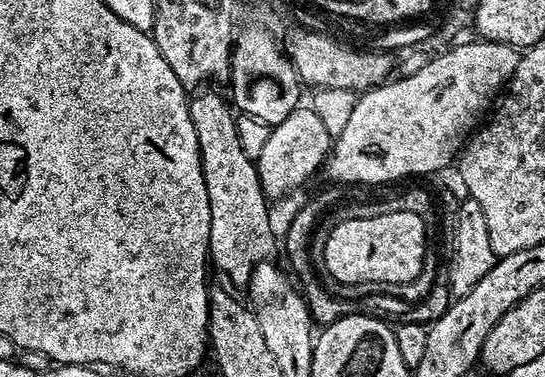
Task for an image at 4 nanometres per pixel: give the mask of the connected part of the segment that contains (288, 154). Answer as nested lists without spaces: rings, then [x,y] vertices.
[[[300,106],[284,118],[284,122],[273,125],[268,134],[268,142],[264,145],[264,151],[260,153],[257,160],[258,177],[262,183],[264,194],[271,201],[278,200],[281,196],[286,196],[289,192],[294,192],[314,171],[321,169],[328,159],[328,153],[332,148],[332,138],[328,130],[324,130],[324,122],[320,122],[320,114],[316,114],[313,107]]]

